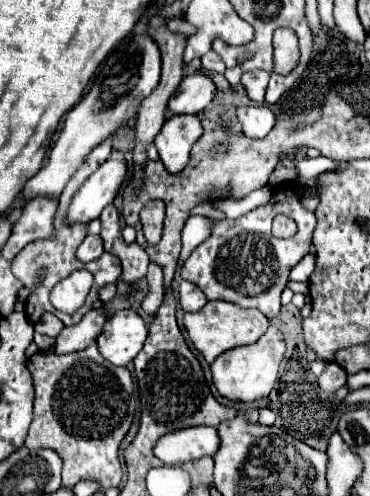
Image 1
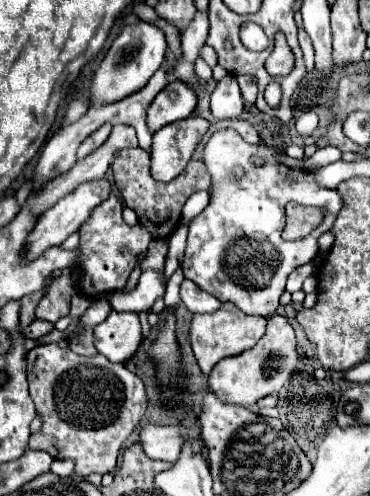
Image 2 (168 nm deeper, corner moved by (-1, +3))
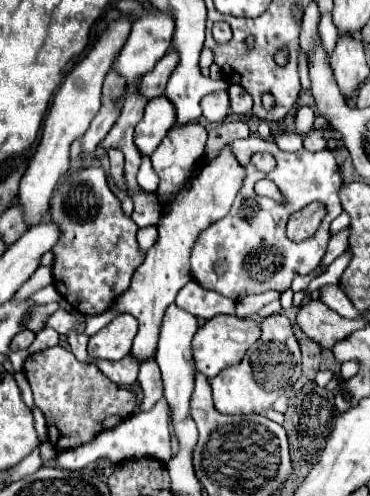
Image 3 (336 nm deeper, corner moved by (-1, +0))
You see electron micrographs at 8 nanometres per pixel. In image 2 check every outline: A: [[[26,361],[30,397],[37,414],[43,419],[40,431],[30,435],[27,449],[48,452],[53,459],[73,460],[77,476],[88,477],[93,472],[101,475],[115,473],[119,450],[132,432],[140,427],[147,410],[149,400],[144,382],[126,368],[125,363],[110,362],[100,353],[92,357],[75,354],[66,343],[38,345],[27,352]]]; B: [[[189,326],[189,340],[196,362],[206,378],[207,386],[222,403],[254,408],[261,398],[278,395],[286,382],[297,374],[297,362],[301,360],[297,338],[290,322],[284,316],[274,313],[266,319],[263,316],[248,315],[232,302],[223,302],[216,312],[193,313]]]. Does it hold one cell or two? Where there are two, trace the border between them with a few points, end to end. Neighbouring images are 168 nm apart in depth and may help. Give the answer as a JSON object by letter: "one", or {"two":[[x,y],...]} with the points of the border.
{"A":"one","B":{"two":[[267,319],[264,333],[254,345],[236,355],[224,357],[206,378]]}}

